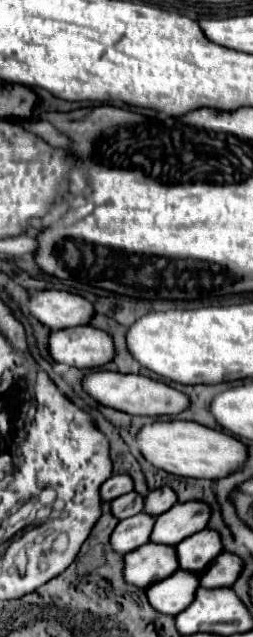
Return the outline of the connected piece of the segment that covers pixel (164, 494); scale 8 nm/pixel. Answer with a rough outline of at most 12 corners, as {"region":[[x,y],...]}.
{"region":[[170,486],[148,494],[144,512],[158,516],[178,502]]}

